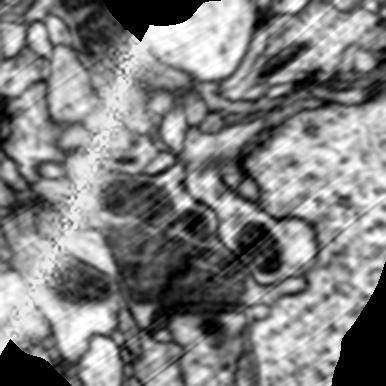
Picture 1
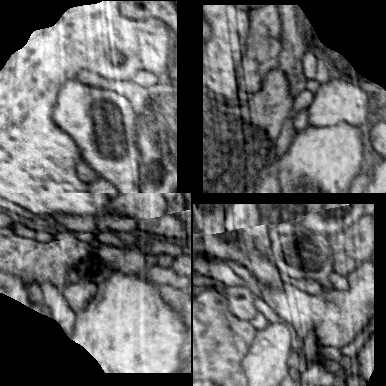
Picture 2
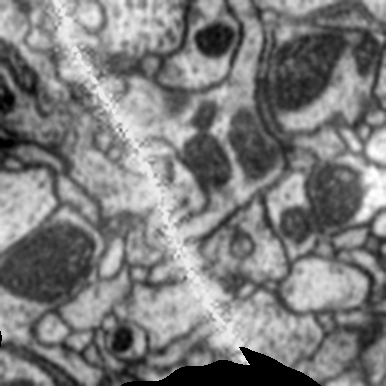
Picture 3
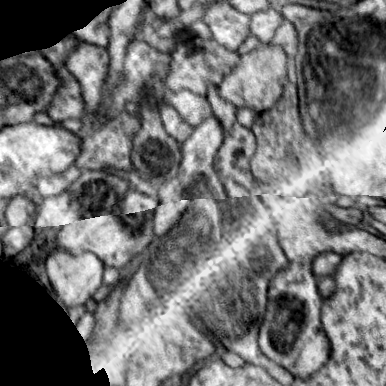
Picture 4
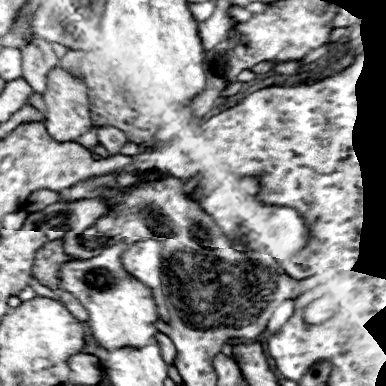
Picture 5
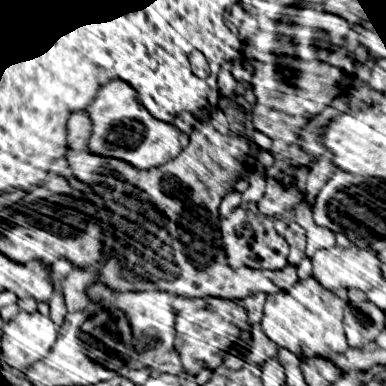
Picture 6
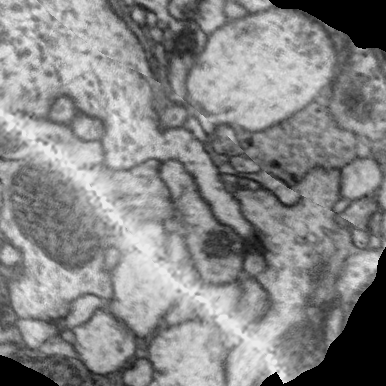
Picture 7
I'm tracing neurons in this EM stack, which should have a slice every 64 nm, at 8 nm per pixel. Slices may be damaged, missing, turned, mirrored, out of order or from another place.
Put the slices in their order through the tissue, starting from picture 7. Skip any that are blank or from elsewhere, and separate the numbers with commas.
7, 5, 2, 4, 1, 6, 3

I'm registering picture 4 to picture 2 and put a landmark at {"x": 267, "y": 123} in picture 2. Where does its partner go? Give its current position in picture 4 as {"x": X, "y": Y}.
{"x": 140, "y": 290}

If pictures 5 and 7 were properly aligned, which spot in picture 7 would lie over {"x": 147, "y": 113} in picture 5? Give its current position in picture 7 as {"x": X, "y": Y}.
{"x": 252, "y": 143}

